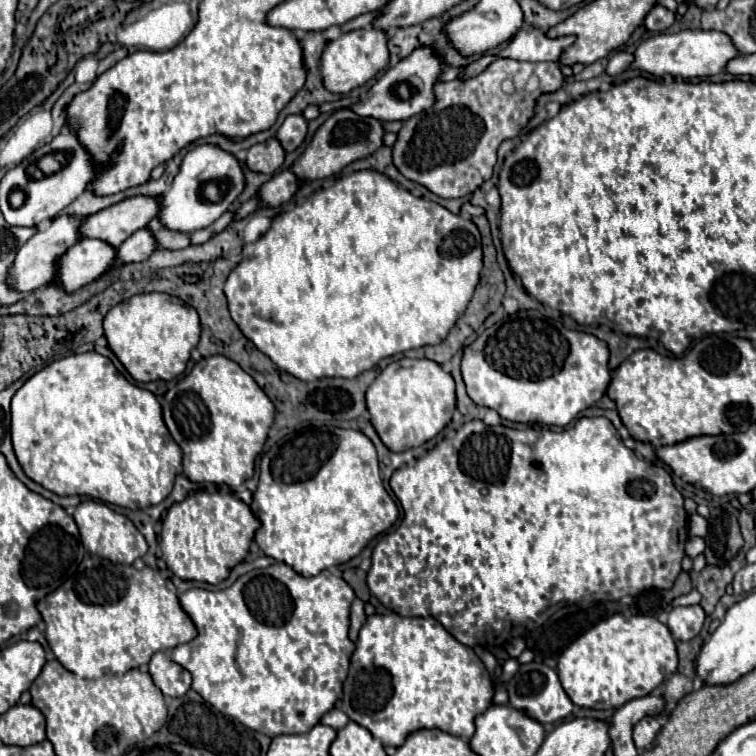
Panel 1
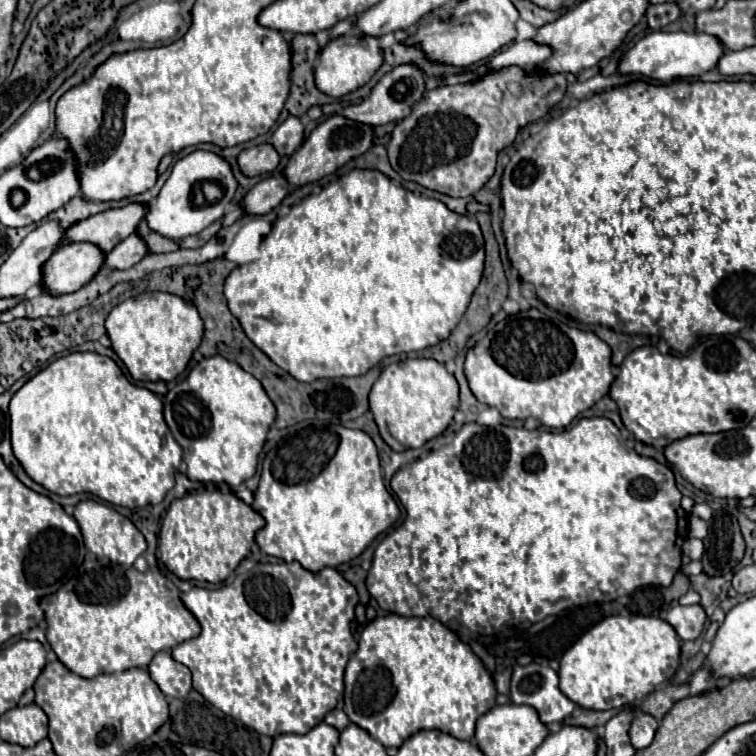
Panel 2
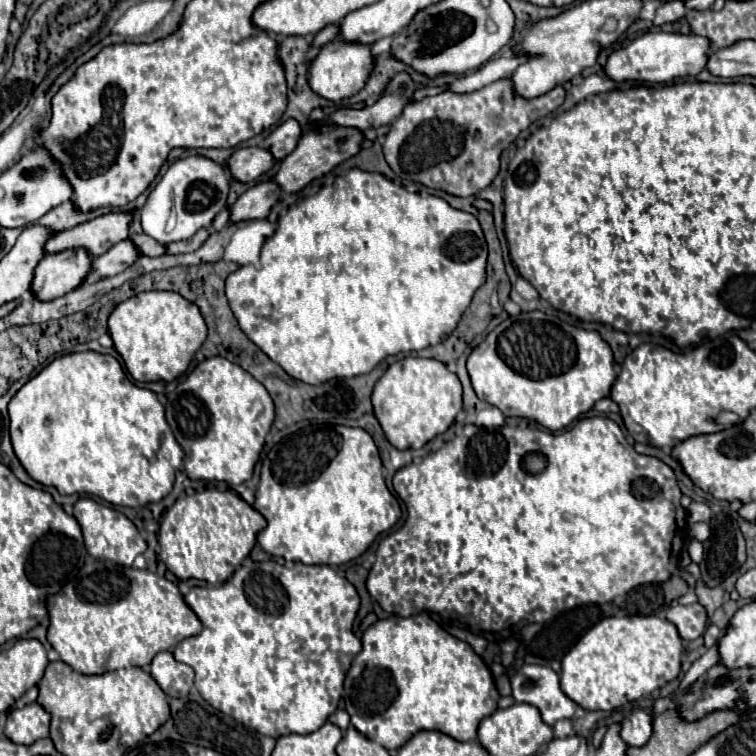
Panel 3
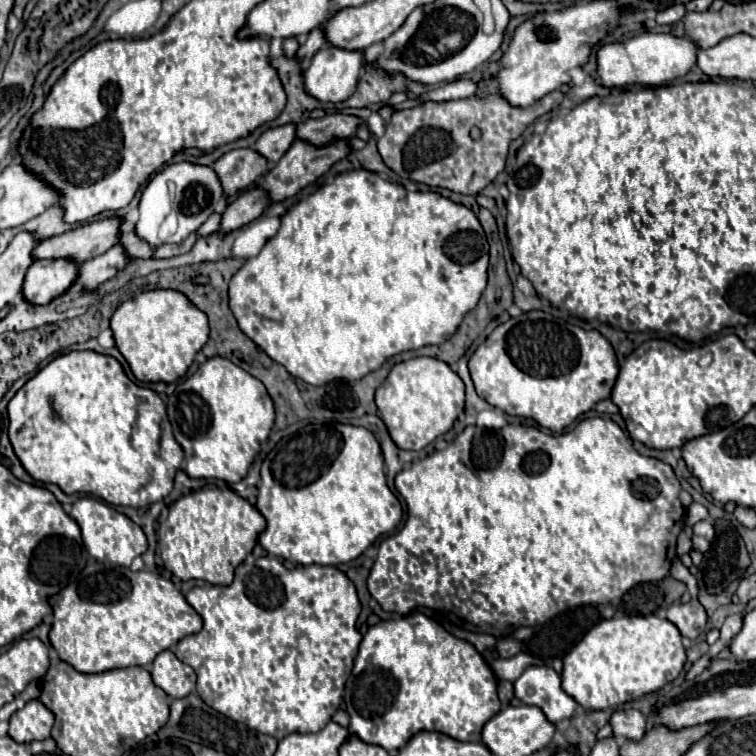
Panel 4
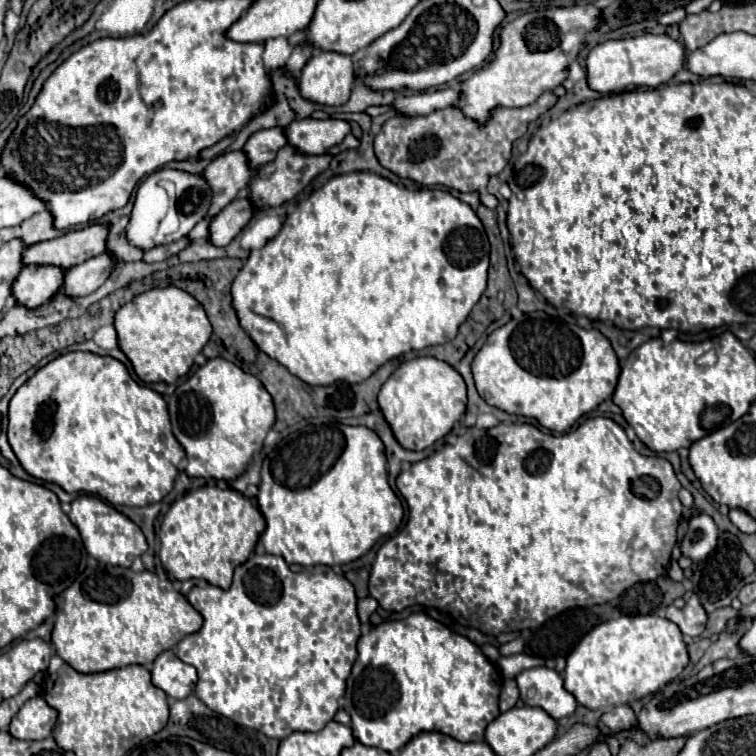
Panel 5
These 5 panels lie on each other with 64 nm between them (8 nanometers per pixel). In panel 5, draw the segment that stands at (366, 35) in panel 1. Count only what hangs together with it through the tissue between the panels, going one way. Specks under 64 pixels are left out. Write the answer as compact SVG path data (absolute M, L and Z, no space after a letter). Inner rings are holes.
M316 52L300 72L298 88L304 100L324 106L348 102L354 86L354 62L346 54Z

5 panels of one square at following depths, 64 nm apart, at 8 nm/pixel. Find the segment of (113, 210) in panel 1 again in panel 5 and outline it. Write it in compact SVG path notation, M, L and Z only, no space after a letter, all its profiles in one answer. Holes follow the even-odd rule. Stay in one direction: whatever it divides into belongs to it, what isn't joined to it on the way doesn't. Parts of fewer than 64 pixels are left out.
M92 224L84 230L70 230L60 238L32 244L22 252L22 266L58 266L68 270L84 260L106 252L108 226Z

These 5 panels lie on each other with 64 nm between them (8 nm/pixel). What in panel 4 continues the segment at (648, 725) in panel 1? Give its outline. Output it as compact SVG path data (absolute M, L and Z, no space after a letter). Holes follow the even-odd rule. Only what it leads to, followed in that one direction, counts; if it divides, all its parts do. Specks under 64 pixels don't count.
M634 708L616 710L610 716L610 726L614 730L614 736L640 740L646 734L646 718L642 712L634 710Z

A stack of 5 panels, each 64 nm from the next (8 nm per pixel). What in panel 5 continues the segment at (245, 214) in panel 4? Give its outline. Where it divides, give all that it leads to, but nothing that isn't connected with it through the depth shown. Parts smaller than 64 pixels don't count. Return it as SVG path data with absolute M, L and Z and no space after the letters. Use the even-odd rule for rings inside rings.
M240 198L230 202L218 216L212 218L208 230L210 230L210 242L216 246L228 246L232 238L250 222L254 216L254 208L248 198Z

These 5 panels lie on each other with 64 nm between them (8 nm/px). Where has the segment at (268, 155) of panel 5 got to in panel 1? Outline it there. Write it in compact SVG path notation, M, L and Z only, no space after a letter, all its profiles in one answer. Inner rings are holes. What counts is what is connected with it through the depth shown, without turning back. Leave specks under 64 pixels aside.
M288 116L276 132L276 140L282 144L284 152L294 152L306 138L308 126L302 116Z

